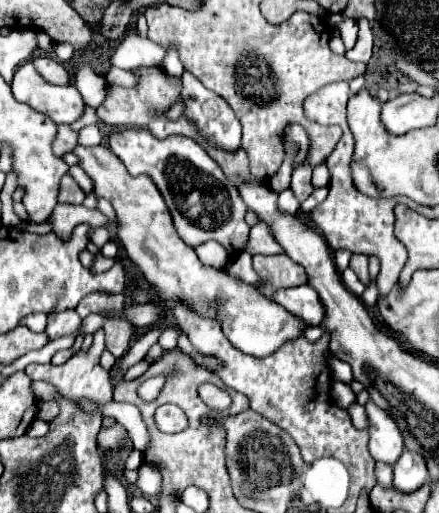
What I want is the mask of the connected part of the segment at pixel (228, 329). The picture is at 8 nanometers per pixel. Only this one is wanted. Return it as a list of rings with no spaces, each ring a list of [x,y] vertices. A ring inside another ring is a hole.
[[[77,146],[75,154],[81,158],[81,166],[95,182],[95,196],[107,198],[113,204],[119,220],[117,238],[125,246],[127,256],[139,266],[163,302],[181,300],[197,314],[199,306],[207,306],[209,316],[221,322],[227,340],[237,346],[237,350],[251,356],[267,356],[275,352],[279,344],[297,338],[303,332],[303,322],[291,316],[285,308],[267,300],[253,286],[231,276],[227,270],[205,266],[197,258],[195,248],[187,246],[175,232],[171,214],[163,204],[163,196],[159,196],[151,178],[131,176],[123,162],[107,146]]]

